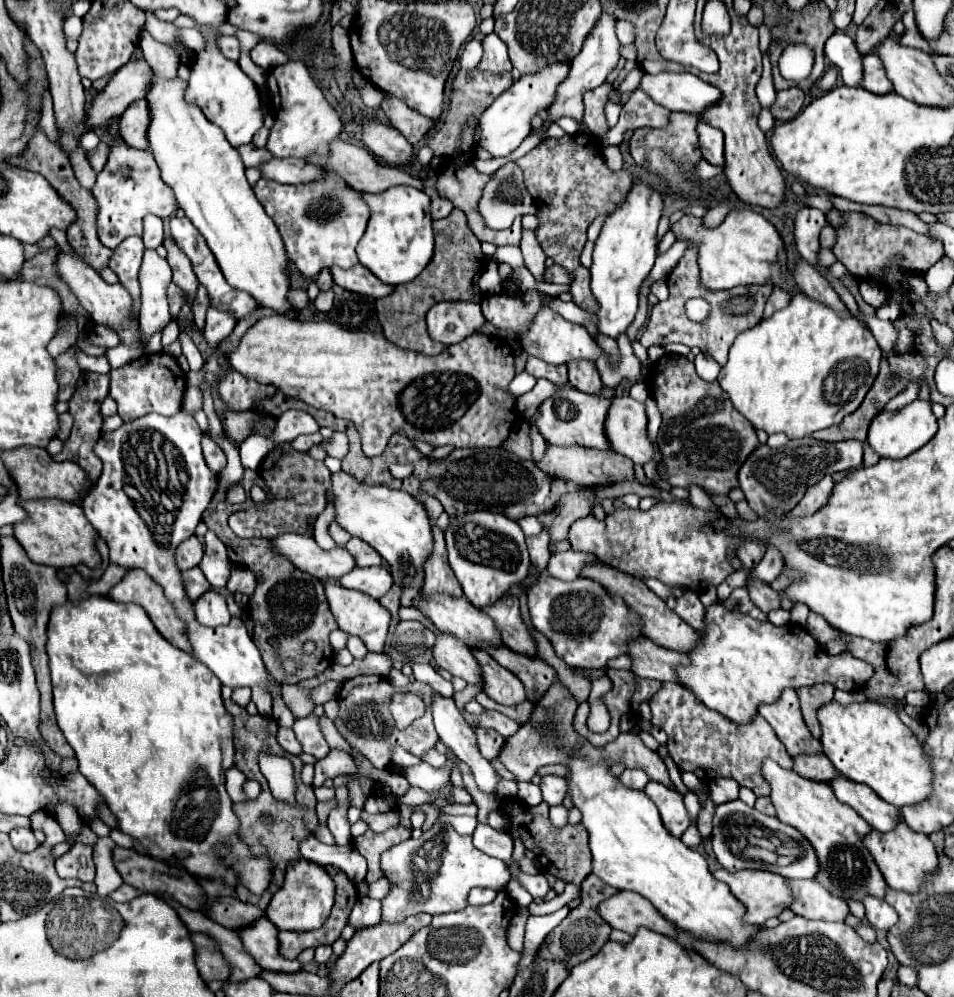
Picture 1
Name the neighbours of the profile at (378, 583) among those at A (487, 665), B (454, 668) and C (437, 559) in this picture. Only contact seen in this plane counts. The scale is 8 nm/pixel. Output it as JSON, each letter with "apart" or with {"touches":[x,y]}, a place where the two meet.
{"A":"apart","B":"apart","C":"apart"}

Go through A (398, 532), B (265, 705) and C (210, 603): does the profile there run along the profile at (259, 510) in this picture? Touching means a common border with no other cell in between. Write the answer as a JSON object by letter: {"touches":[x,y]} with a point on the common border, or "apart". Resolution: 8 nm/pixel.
{"A":{"touches":[330,481]},"B":"apart","C":"apart"}

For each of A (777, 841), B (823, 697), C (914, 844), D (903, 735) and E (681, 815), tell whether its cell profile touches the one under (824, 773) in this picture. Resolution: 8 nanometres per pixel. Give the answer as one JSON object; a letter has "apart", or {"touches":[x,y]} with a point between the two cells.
{"A":"apart","B":"apart","C":"apart","D":{"touches":[831,763]},"E":"apart"}

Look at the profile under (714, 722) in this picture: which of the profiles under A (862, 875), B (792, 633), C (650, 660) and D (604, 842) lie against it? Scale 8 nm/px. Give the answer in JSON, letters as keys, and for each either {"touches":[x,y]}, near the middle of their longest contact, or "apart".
{"A":{"touches":[763,774]},"B":{"touches":[714,709]},"C":{"touches":[670,681]},"D":"apart"}

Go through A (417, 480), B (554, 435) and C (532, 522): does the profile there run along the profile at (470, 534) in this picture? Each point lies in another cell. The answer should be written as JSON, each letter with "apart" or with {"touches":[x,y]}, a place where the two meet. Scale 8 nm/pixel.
{"A":{"touches":[487,511]},"B":"apart","C":{"touches":[520,528]}}

